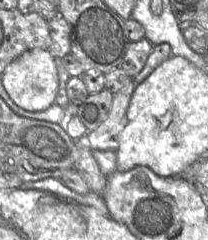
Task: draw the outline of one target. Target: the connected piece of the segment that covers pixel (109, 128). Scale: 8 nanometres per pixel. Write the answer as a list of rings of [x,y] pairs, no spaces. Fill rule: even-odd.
[[[132,80],[130,84],[114,94],[106,119],[85,135],[85,143],[92,150],[117,151],[120,134],[127,125],[127,111],[136,85]]]

